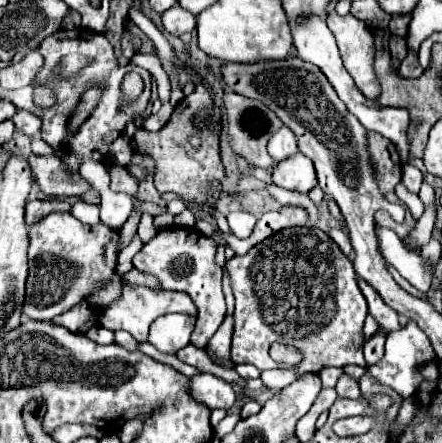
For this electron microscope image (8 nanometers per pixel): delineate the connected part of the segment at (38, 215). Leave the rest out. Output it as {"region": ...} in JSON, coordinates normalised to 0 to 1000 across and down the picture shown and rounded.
{"region":[[[75,451],[75,456],[61,456],[57,465],[57,501],[79,506],[84,497],[102,492],[115,479],[147,479],[156,470],[161,460],[138,456],[138,451]]]}

